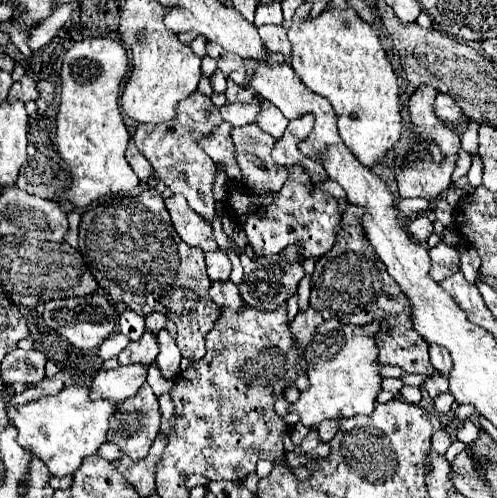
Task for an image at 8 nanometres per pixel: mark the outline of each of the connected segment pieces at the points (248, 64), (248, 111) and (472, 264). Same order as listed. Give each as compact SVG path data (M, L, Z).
M225 54L217 60L217 70L221 70L227 78L231 78L235 84L247 86L251 72L257 68L259 64L255 60L241 60L235 54Z
M255 96L253 102L247 102L247 104L225 104L223 106L223 120L229 122L231 126L243 126L243 124L251 124L255 122L255 116L259 112L259 102L261 98Z
M471 246L463 248L463 252L461 252L461 272L463 272L463 276L469 284L475 284L477 274L479 274L479 266L481 266L481 262L479 262L475 248L471 248Z

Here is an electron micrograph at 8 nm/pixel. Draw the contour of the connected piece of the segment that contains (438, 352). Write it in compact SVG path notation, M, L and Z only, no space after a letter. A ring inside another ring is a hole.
M435 344L429 346L429 356L431 356L431 364L435 370L439 370L443 376L449 376L451 372L451 358L449 352L445 348L439 348Z

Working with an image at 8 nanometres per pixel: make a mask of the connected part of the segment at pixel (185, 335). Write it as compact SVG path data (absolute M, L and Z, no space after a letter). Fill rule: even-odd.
M145 190L139 196L129 198L111 198L87 210L79 224L79 252L87 268L95 276L97 284L109 292L111 302L125 302L129 310L141 316L147 316L151 312L173 314L177 326L177 346L181 350L181 356L189 358L191 362L197 362L205 356L205 334L215 326L217 318L221 316L221 310L209 296L211 280L205 272L205 254L199 248L183 244L183 240L171 224L169 212L157 190Z

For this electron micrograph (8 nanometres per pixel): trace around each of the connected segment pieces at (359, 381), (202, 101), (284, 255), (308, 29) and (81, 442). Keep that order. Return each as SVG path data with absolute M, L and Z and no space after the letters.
M327 320L315 328L315 336L305 348L309 388L301 392L295 404L289 404L289 412L295 412L303 426L311 428L323 420L339 420L373 412L373 400L377 398L383 380L377 372L377 330L377 322L349 326L339 320Z
M193 92L189 98L179 102L177 116L173 120L169 120L167 124L137 124L133 132L133 144L151 162L153 170L159 174L165 186L169 186L175 194L183 194L189 208L209 222L215 220L215 200L211 188L217 168L215 162L197 144L197 140L207 136L217 124L221 124L221 114L213 106L211 98Z
M289 246L277 256L269 258L257 258L257 260L247 260L247 254L241 254L241 264L245 270L243 284L239 286L239 292L243 300L259 310L275 310L279 304L287 304L287 300L297 292L297 284L303 278L303 266L297 262L299 260L299 248Z
M305 2L297 8L293 24L287 30L287 36L293 44L291 66L309 90L313 90L319 96L325 96L331 102L331 106L339 114L339 136L365 168L373 168L401 138L403 126L399 114L397 76L387 60L385 50L381 48L379 36L353 10L323 10L313 20L305 20L307 14L309 14L309 4Z
M65 386L55 396L41 396L35 402L23 404L19 408L7 406L9 424L13 424L21 434L21 446L35 458L39 458L51 476L63 478L73 474L85 456L97 452L105 444L105 434L109 428L109 418L115 412L115 402L111 400L91 400L89 386Z

